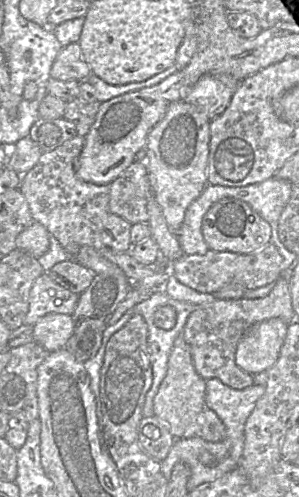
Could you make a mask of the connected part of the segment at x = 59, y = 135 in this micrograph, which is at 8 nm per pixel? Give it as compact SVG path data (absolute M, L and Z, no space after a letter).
M39 118L30 131L30 138L42 153L55 150L76 135L76 123L65 118Z

